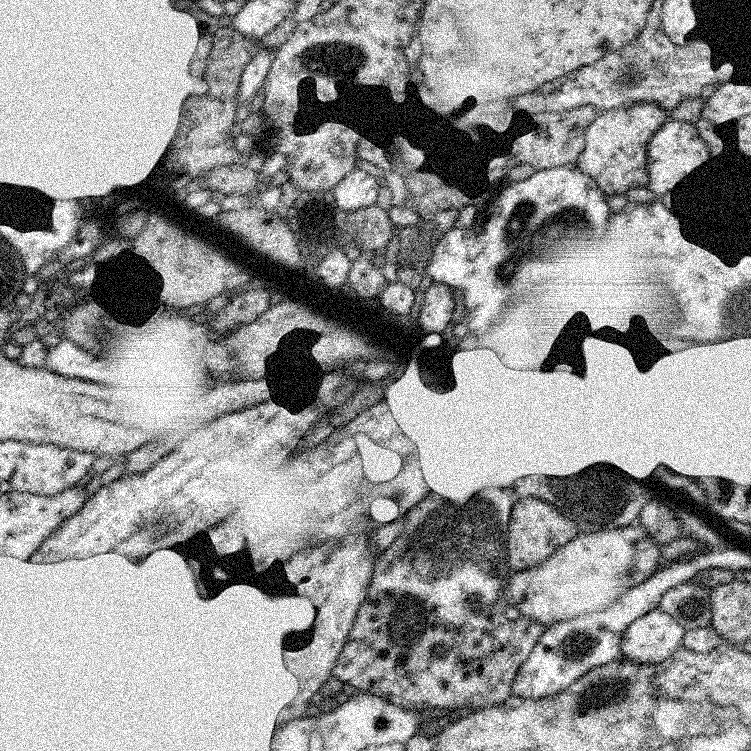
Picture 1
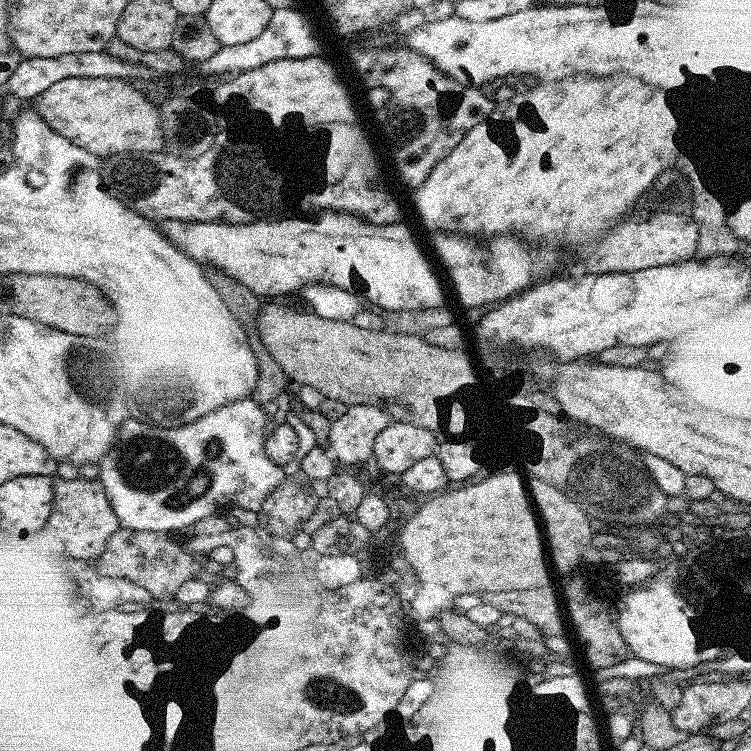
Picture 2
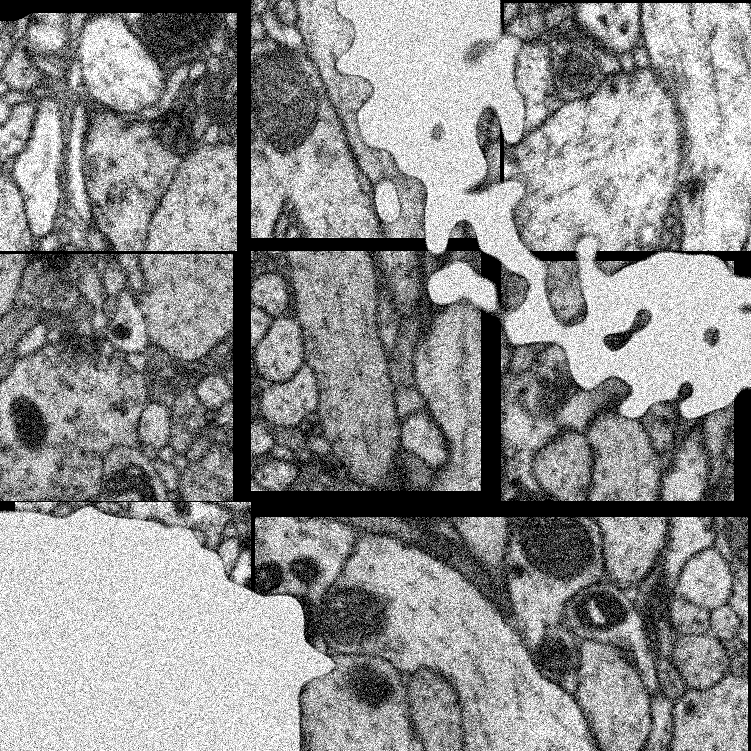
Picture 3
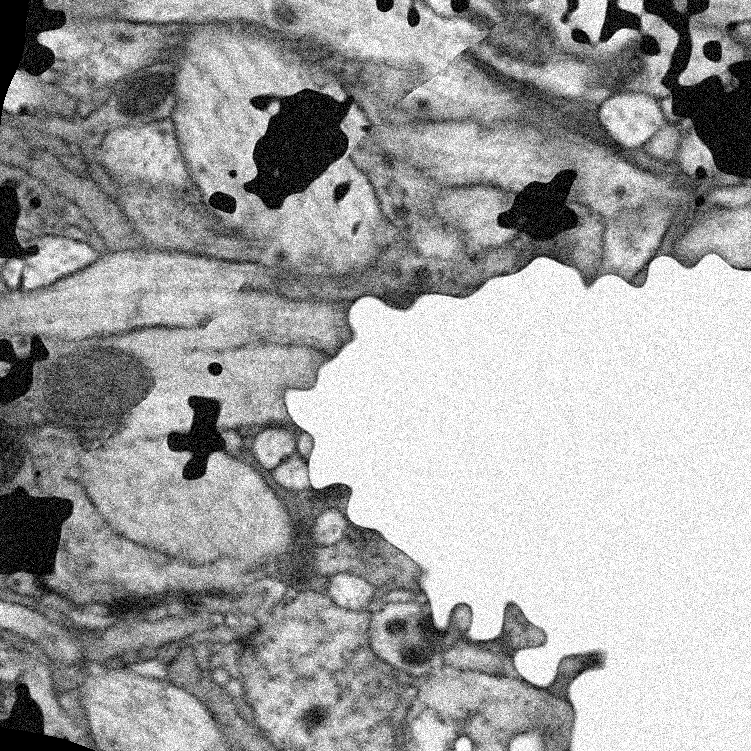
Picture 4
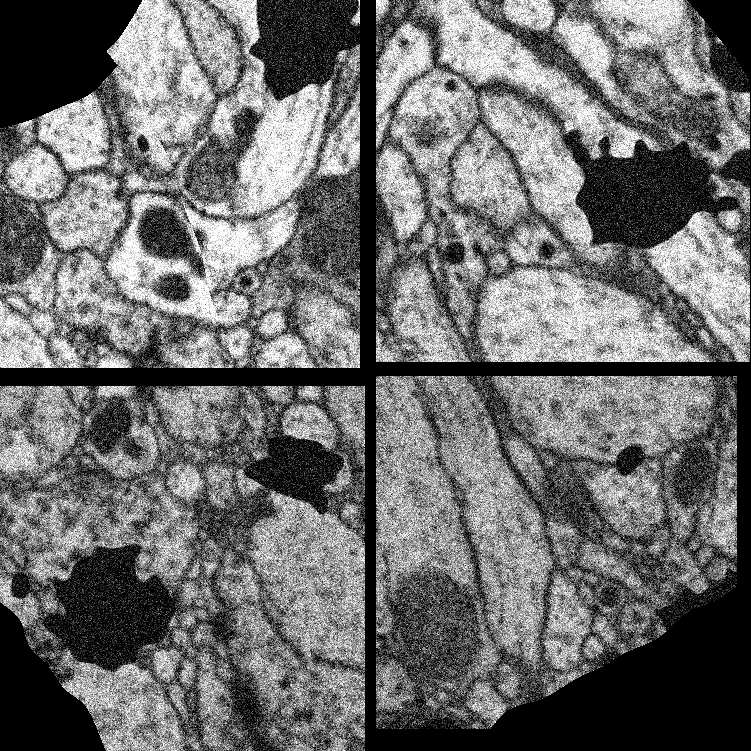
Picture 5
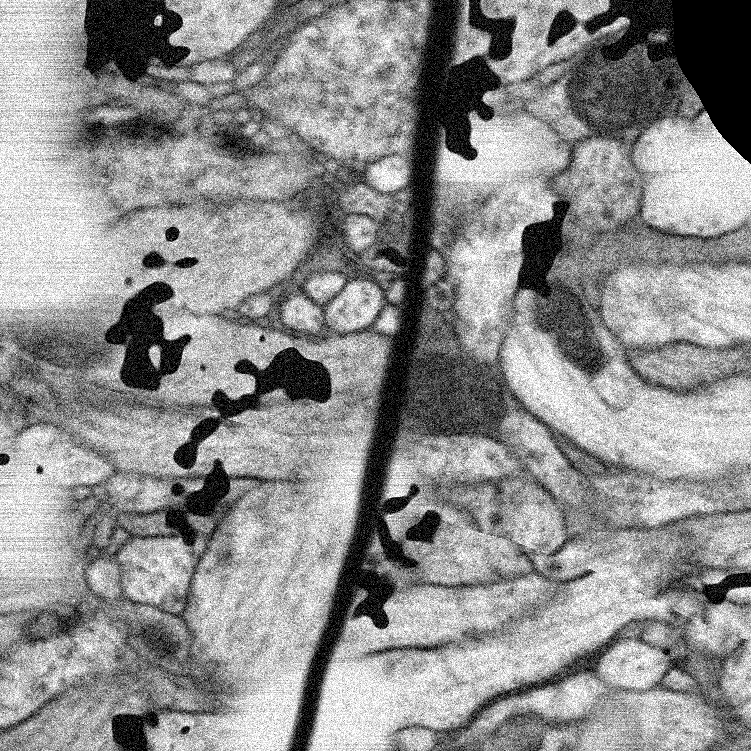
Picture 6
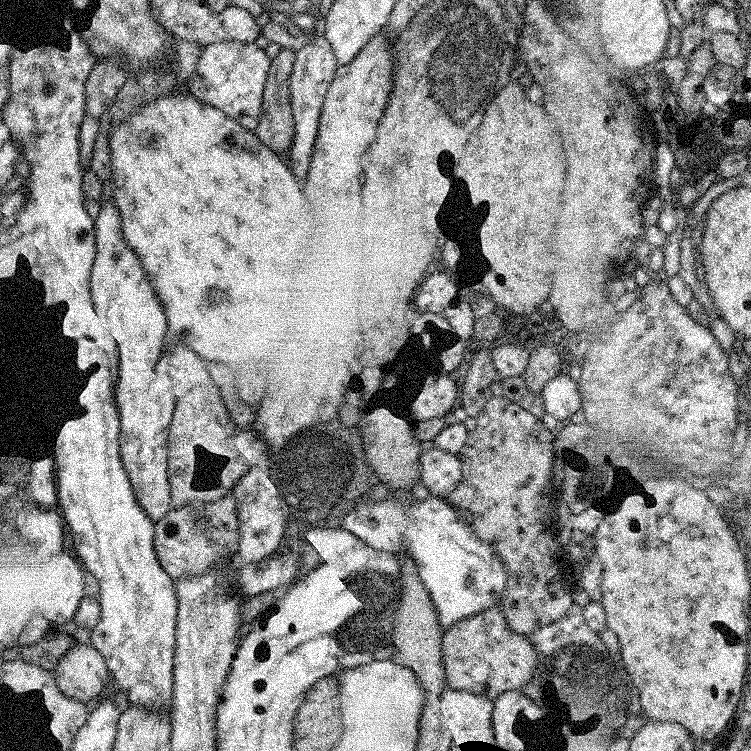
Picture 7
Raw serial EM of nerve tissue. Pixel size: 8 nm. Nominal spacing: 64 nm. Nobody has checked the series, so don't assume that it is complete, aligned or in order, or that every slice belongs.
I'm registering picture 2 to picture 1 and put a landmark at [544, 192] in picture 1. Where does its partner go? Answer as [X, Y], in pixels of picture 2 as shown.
[157, 512]

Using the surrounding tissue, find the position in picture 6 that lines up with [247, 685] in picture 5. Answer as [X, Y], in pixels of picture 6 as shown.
[158, 142]

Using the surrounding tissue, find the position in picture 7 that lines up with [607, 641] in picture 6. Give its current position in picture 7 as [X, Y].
[86, 565]

